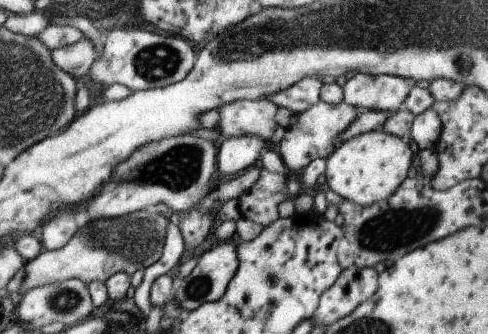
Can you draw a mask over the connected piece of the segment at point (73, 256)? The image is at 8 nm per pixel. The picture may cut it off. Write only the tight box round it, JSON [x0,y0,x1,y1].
[19,209,169,293]

